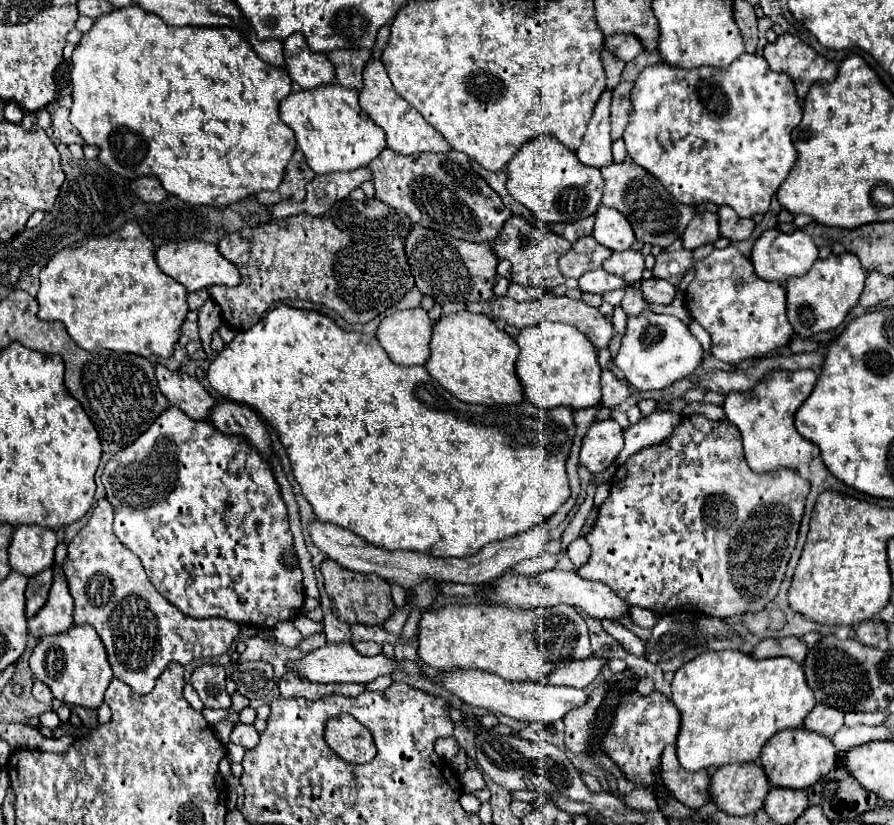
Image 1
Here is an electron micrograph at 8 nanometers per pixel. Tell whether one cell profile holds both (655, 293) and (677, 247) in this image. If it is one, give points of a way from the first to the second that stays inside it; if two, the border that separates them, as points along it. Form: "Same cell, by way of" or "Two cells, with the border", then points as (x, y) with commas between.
Two cells, with the border (653, 278), (668, 280), (671, 284), (673, 284), (673, 286), (678, 287)

